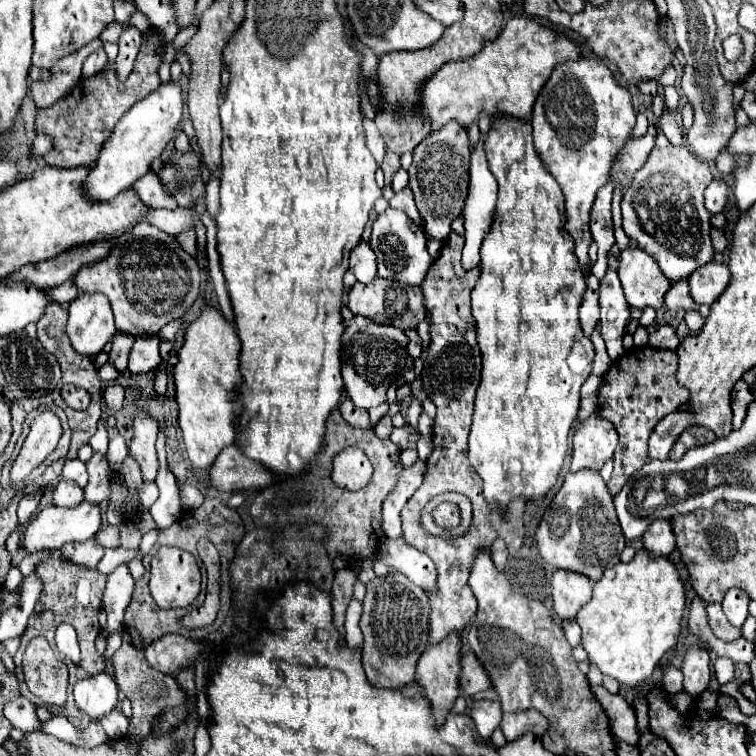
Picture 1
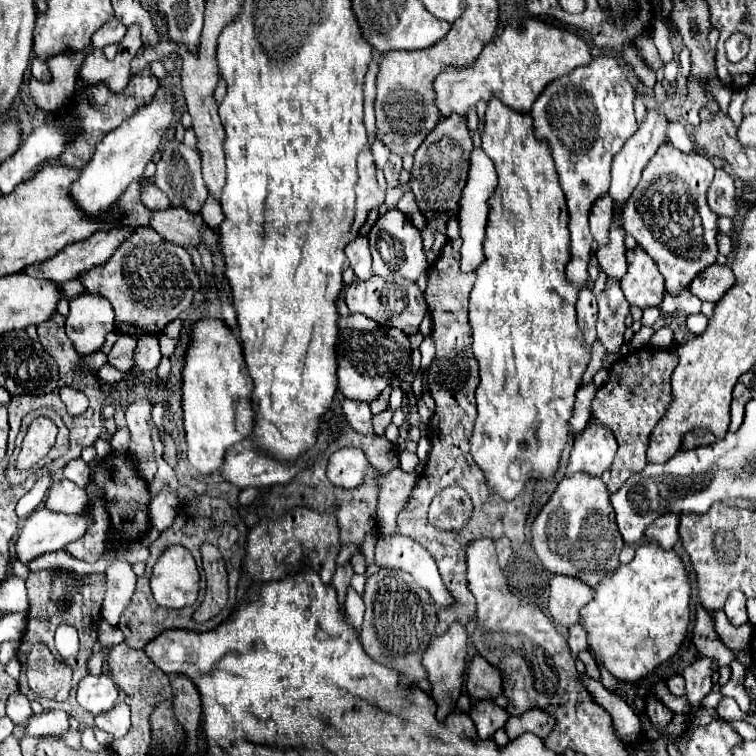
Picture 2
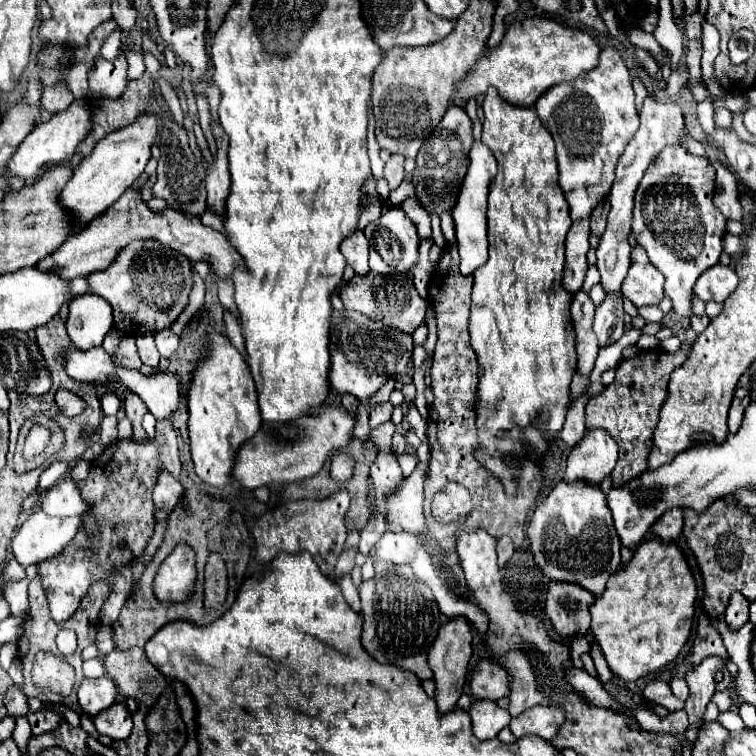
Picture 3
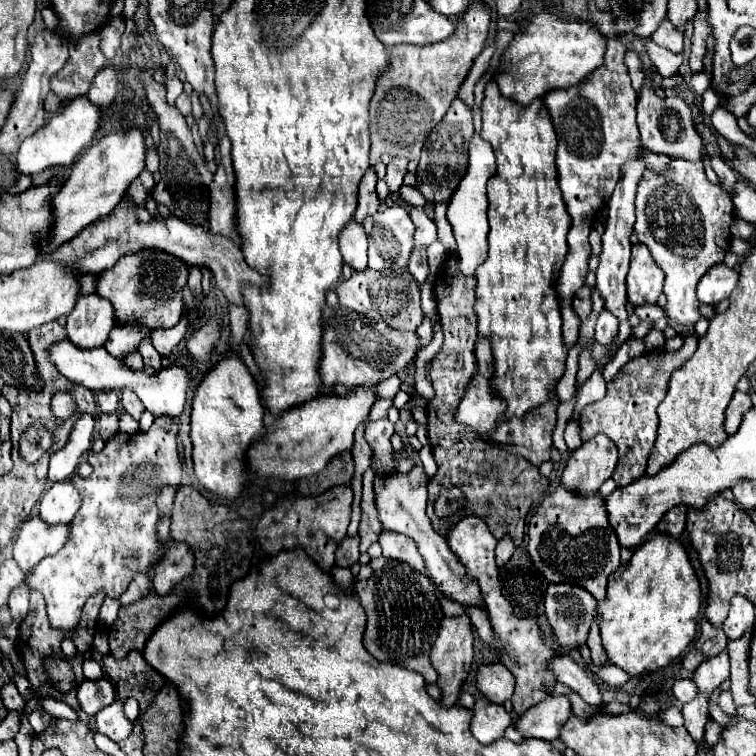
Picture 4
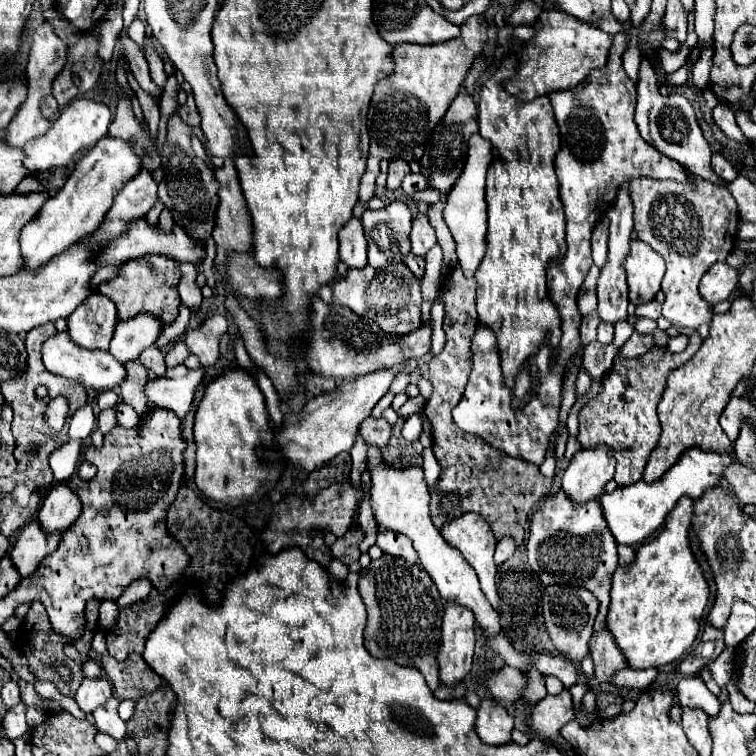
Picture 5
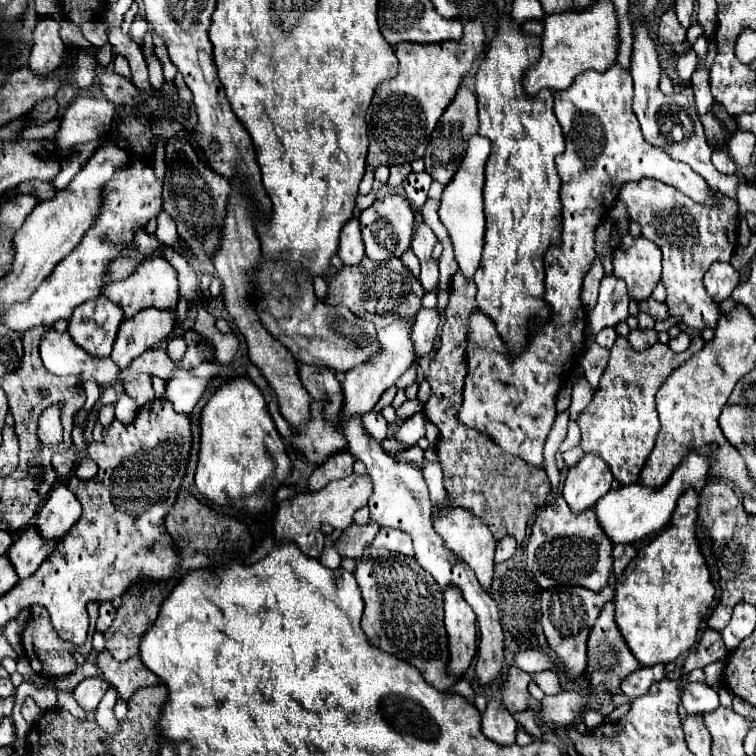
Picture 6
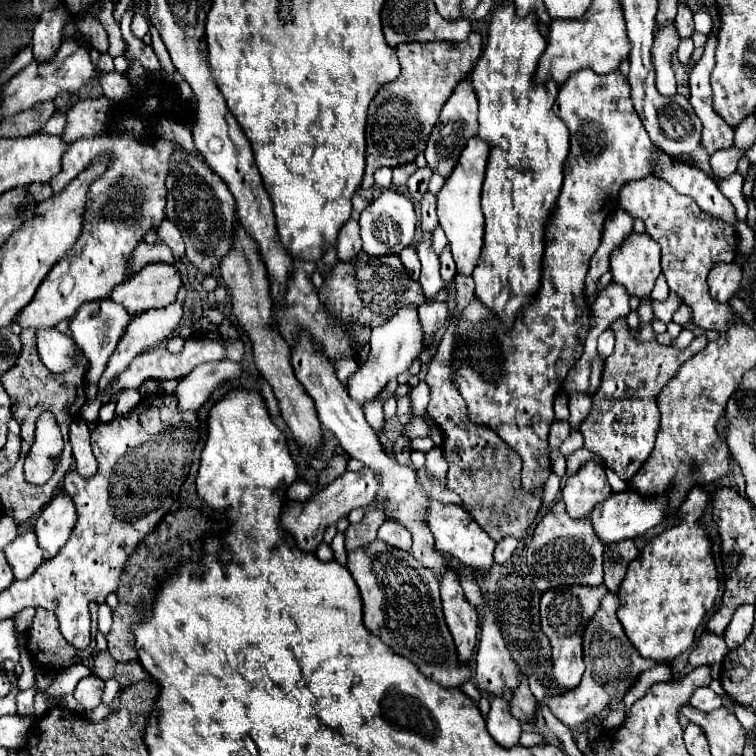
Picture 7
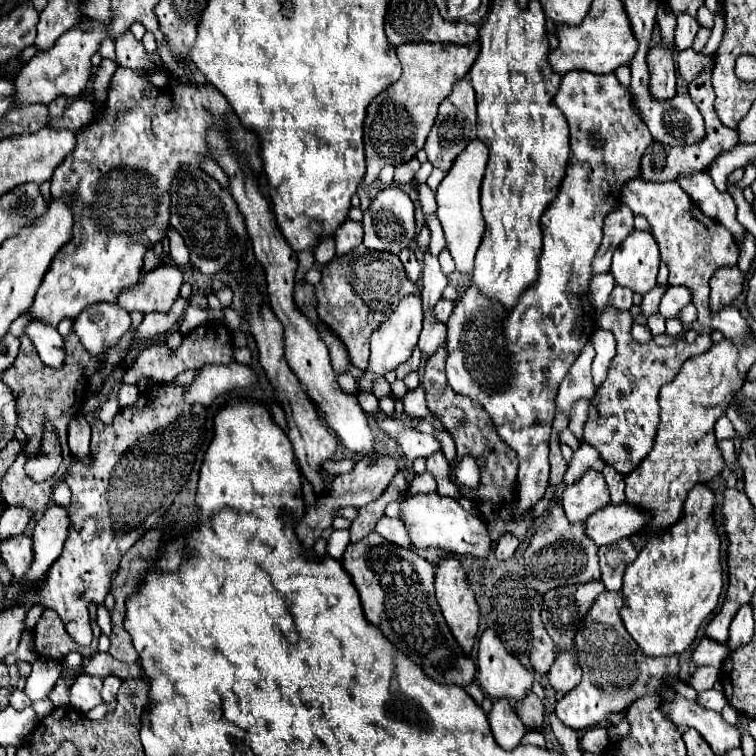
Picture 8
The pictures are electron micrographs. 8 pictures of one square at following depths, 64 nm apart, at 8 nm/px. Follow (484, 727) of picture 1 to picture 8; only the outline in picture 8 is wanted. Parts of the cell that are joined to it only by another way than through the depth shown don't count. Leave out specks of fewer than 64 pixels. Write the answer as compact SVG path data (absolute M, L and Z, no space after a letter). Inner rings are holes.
M500 698L494 702L494 706L488 714L488 722L490 722L490 730L494 734L494 740L504 750L516 748L520 744L522 736L526 734L526 726L520 722L510 700L506 700L506 698Z

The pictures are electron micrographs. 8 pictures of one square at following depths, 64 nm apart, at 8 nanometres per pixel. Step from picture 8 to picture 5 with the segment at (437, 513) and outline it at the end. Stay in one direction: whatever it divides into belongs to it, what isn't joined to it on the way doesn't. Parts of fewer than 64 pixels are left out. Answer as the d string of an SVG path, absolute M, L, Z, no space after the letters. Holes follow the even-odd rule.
M464 514L460 518L454 518L454 520L448 520L444 526L442 526L442 536L444 540L456 548L464 560L474 568L474 572L478 574L480 578L480 584L482 584L482 592L486 594L488 602L492 604L492 608L498 612L498 616L502 616L502 602L500 602L500 596L498 596L498 590L496 590L496 564L494 564L494 548L496 548L496 538L488 526L488 522L480 516L480 514Z

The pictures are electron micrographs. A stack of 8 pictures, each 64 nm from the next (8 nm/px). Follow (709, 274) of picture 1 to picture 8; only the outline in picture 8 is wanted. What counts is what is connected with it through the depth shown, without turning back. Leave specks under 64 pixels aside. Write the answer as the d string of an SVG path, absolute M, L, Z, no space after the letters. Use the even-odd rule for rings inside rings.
M724 266L718 268L710 278L710 306L712 310L718 310L720 306L728 306L736 300L736 296L742 292L744 274L738 266Z

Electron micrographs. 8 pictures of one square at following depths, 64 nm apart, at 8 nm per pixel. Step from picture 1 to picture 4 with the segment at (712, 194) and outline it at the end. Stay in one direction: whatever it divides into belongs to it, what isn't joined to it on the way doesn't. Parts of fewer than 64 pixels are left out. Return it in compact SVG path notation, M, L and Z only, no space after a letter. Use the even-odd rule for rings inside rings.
M719 156L711 157L711 167L712 170L718 174L721 188L730 194L738 179L738 174L723 158Z

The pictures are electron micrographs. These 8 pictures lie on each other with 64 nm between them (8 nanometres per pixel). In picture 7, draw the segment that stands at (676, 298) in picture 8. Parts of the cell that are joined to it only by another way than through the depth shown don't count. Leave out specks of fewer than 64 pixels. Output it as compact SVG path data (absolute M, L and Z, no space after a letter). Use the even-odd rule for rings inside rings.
M670 294L668 300L664 300L664 302L652 300L650 306L652 306L652 310L654 310L654 318L658 318L658 320L662 320L662 322L668 324L668 322L672 320L672 314L678 310L680 304L676 304L676 296Z

